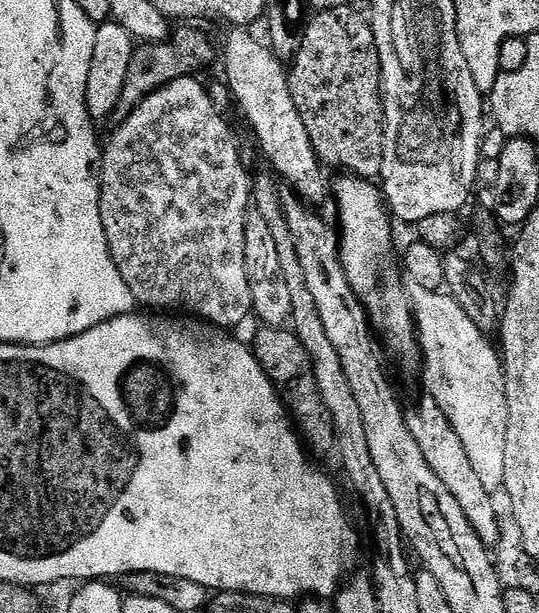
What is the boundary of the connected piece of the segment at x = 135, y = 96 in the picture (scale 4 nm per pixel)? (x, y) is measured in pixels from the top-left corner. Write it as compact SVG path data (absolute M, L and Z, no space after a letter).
M181 27L172 32L169 40L150 41L138 44L132 53L127 76L124 79L123 91L117 96L118 103L112 110L112 124L121 125L129 118L131 111L147 94L161 89L169 82L186 76L192 69L192 63L209 64L215 57L215 47L208 35L197 27Z

